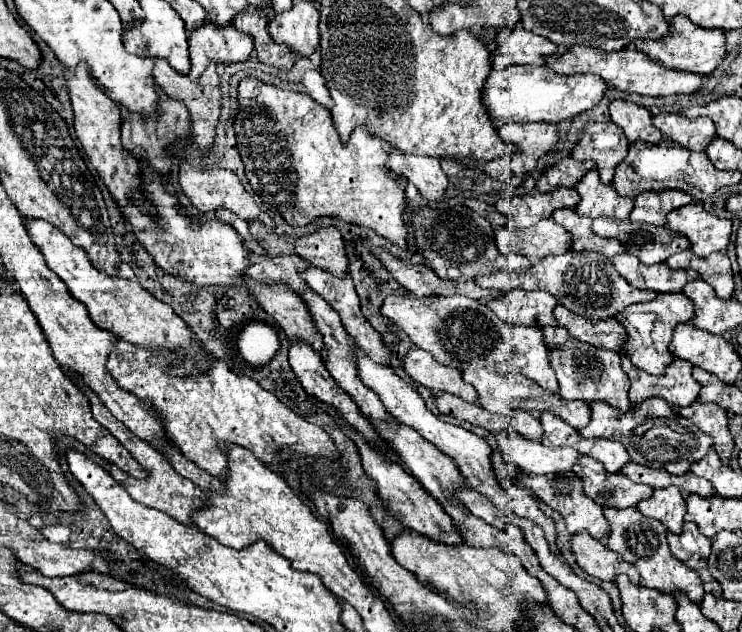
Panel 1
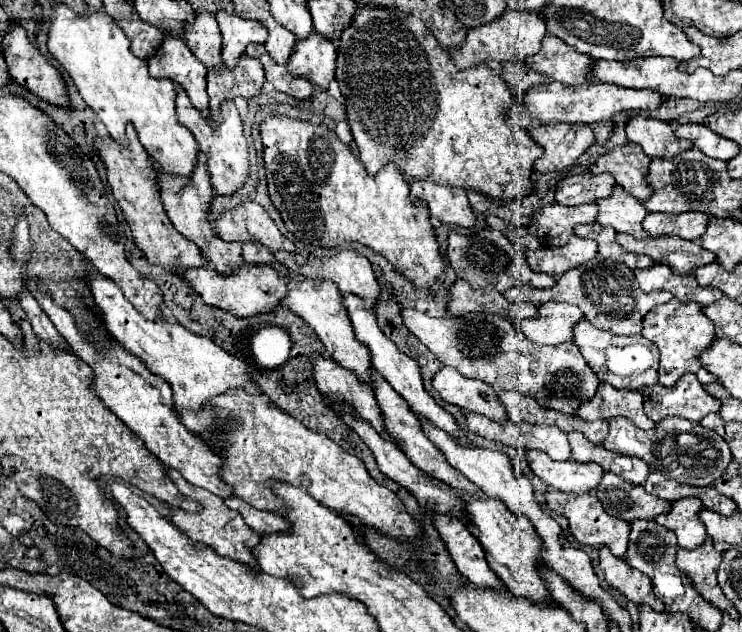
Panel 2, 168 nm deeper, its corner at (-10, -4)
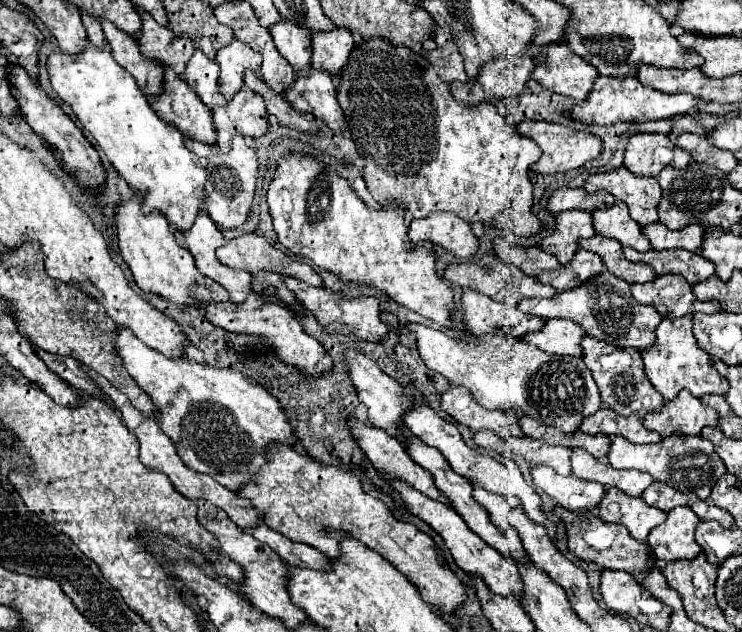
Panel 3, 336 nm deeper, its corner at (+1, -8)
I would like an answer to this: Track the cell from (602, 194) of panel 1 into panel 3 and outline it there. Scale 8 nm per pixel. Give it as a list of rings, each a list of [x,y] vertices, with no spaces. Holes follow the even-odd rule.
[[[615,202],[609,210],[595,210],[593,212],[593,226],[595,232],[607,238],[619,240],[623,246],[631,246],[639,252],[649,250],[649,240],[639,232],[639,224],[629,216],[625,202]]]

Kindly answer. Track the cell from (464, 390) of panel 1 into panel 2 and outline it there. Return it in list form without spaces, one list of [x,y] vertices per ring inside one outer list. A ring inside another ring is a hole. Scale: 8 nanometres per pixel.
[[[444,366],[436,374],[434,388],[448,404],[454,404],[468,412],[482,414],[496,422],[508,422],[506,408],[500,404],[492,386],[480,380],[466,378],[460,372],[452,370],[450,366]]]

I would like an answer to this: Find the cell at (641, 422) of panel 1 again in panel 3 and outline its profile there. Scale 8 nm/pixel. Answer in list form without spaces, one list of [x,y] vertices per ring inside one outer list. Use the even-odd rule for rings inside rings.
[[[671,434],[669,438],[663,438],[663,442],[649,446],[631,444],[627,438],[611,438],[611,450],[607,454],[607,460],[613,468],[637,468],[649,472],[653,480],[665,482],[685,494],[695,492],[701,500],[709,498],[713,484],[725,472],[725,464],[721,462],[721,458],[717,458],[713,444],[701,436],[681,438],[681,434]]]

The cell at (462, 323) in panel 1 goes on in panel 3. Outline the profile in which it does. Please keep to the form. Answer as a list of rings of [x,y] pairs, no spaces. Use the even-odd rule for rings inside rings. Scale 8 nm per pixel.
[[[409,324],[409,330],[413,330],[417,338],[417,350],[425,362],[427,368],[443,374],[451,384],[465,386],[471,390],[475,400],[489,408],[489,410],[515,410],[529,414],[541,424],[547,426],[557,426],[563,432],[575,432],[581,424],[581,420],[589,414],[595,414],[601,408],[601,398],[599,390],[593,382],[593,376],[585,362],[575,356],[557,356],[557,354],[547,354],[539,350],[533,344],[527,344],[523,340],[515,338],[501,338],[501,334],[483,334],[483,336],[463,336],[459,340],[447,336],[441,330],[427,328],[423,324]]]

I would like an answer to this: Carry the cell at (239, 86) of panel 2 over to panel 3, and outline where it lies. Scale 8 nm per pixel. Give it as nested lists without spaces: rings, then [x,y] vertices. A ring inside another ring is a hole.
[[[243,86],[227,102],[227,106],[217,106],[217,110],[213,110],[213,124],[217,132],[217,146],[221,150],[229,150],[233,134],[247,134],[251,138],[265,134],[267,110],[263,98]]]

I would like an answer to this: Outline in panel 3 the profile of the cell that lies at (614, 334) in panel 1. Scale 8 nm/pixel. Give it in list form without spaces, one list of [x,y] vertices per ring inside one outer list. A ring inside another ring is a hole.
[[[587,334],[585,338],[581,338],[581,348],[583,348],[583,362],[589,366],[593,380],[599,386],[601,400],[617,414],[629,416],[629,414],[655,412],[665,404],[661,394],[653,388],[653,384],[645,376],[643,360],[637,350],[621,350],[619,346],[611,346],[597,338],[589,338]]]

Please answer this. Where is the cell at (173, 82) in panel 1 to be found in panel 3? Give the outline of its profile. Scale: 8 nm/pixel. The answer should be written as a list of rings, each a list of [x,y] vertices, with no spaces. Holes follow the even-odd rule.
[[[241,136],[233,138],[229,152],[223,152],[219,146],[207,146],[197,140],[185,138],[185,146],[197,156],[207,158],[207,182],[205,182],[205,210],[211,220],[221,228],[235,228],[247,220],[251,210],[255,180],[257,180],[257,158],[255,152],[245,144]]]

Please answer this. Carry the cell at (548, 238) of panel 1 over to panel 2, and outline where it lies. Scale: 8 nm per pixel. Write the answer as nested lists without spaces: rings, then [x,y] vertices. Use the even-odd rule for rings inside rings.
[[[572,236],[568,246],[562,248],[540,248],[536,252],[532,250],[526,252],[532,270],[550,274],[554,278],[562,276],[572,268],[586,264],[588,260],[596,258],[596,254],[598,254],[598,244],[594,240],[586,240],[578,236]]]

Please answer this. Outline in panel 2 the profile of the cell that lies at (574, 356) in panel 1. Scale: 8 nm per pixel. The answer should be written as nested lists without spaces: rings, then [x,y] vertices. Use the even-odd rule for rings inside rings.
[[[600,384],[596,400],[584,402],[584,406],[580,406],[578,416],[584,420],[610,420],[624,416],[642,430],[652,430],[656,426],[644,414],[642,394],[636,394],[632,390],[616,390],[608,384]]]

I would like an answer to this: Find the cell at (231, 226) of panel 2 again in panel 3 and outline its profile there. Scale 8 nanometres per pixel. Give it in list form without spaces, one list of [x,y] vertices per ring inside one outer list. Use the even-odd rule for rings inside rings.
[[[247,232],[225,242],[221,248],[217,248],[217,258],[231,268],[247,272],[271,270],[277,274],[301,278],[303,282],[313,286],[321,286],[323,282],[321,276],[309,264],[297,262],[281,250],[275,250],[275,246],[269,244],[269,240],[259,232]]]

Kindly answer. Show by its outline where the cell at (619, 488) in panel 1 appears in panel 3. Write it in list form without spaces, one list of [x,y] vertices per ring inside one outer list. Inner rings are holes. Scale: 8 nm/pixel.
[[[607,488],[601,506],[597,506],[597,516],[603,522],[623,524],[635,540],[645,540],[649,530],[665,522],[665,512],[649,506],[643,498],[629,498],[617,488]]]

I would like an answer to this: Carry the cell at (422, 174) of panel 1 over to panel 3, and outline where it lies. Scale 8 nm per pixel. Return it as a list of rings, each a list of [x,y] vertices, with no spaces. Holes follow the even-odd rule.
[[[429,214],[429,218],[413,218],[409,224],[409,240],[413,244],[429,240],[461,258],[473,256],[479,246],[471,226],[463,218],[457,218],[457,214]]]

